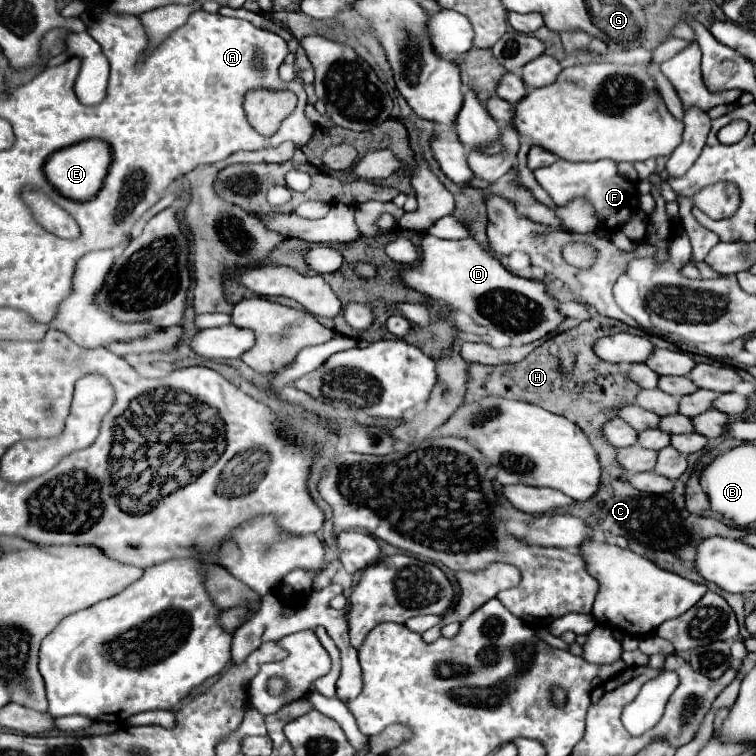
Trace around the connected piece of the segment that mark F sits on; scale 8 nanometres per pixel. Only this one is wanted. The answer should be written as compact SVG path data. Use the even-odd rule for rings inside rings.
M557 160L553 166L545 166L533 172L539 186L553 198L557 206L567 206L575 198L583 198L593 204L595 216L601 228L619 230L629 222L633 212L639 208L637 186L619 174L617 164L613 160L597 160L597 162L567 162Z

